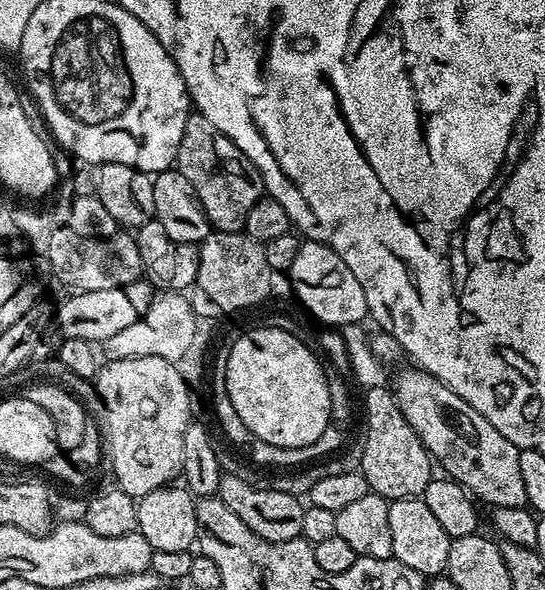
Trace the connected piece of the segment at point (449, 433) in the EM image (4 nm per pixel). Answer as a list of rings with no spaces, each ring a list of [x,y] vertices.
[[[411,368],[412,370],[400,370],[396,374],[396,386],[394,385],[394,393],[396,402],[402,408],[402,416],[406,416],[406,420],[410,424],[410,428],[414,428],[414,432],[422,440],[422,444],[427,448],[429,454],[438,463],[447,477],[459,482],[465,490],[471,492],[481,503],[489,502],[489,507],[495,508],[518,508],[526,503],[526,488],[522,484],[522,472],[518,469],[518,456],[520,450],[510,440],[506,440],[506,436],[502,436],[502,432],[498,432],[498,428],[494,428],[494,424],[490,424],[490,420],[486,420],[486,416],[482,416],[474,408],[470,408],[470,404],[466,404],[466,400],[462,400],[462,396],[458,396],[458,392],[454,392],[446,384],[442,384],[432,374],[419,368]]]

